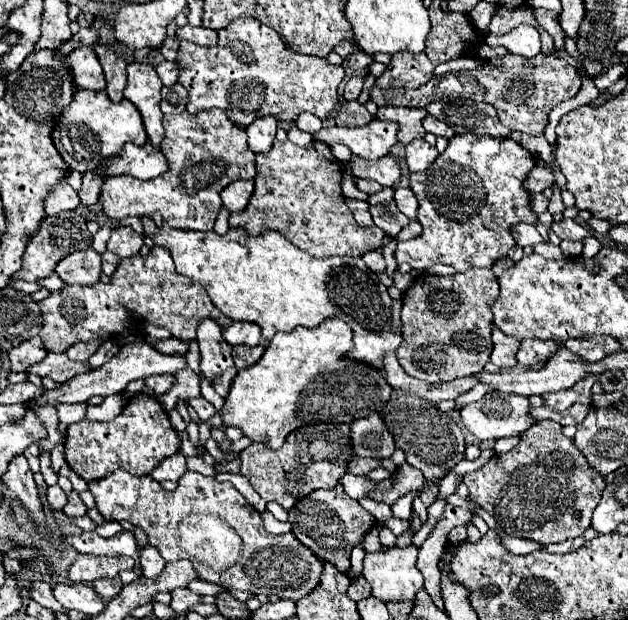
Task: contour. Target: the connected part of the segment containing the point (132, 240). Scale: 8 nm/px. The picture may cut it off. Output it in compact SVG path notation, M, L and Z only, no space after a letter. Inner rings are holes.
M114 228L108 240L108 250L118 258L130 258L140 252L142 244L142 236L136 234L132 228Z

